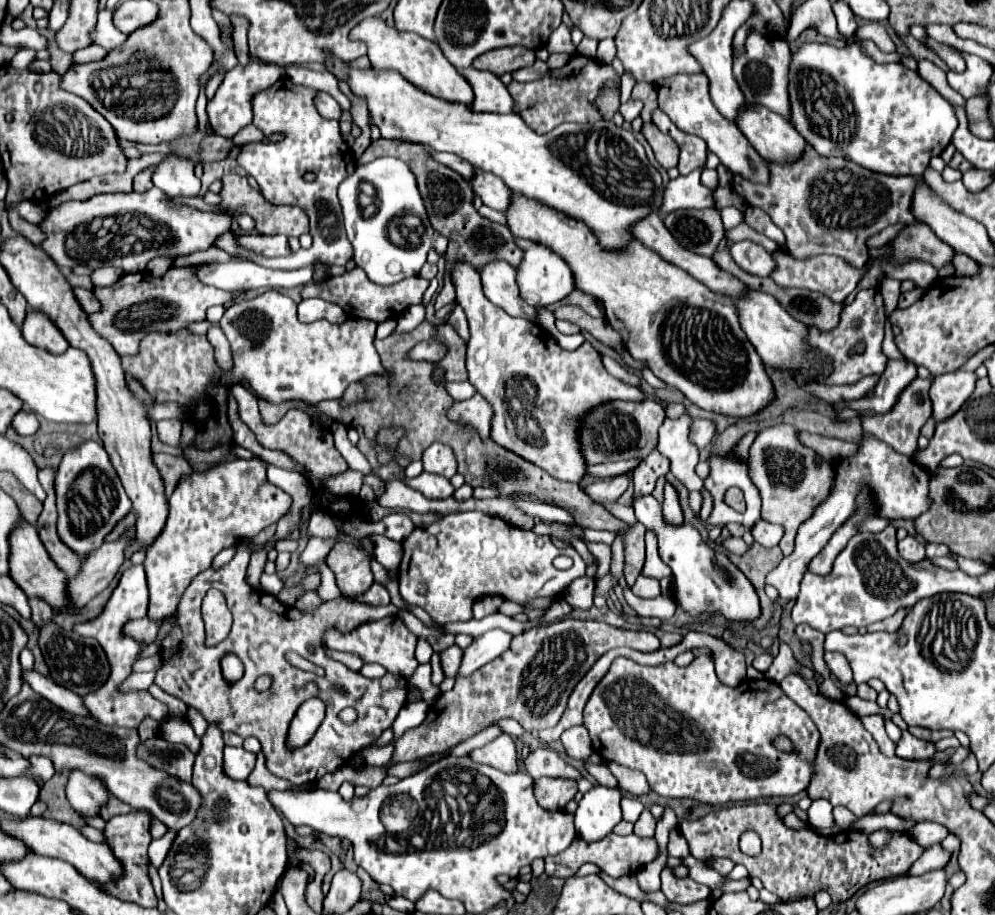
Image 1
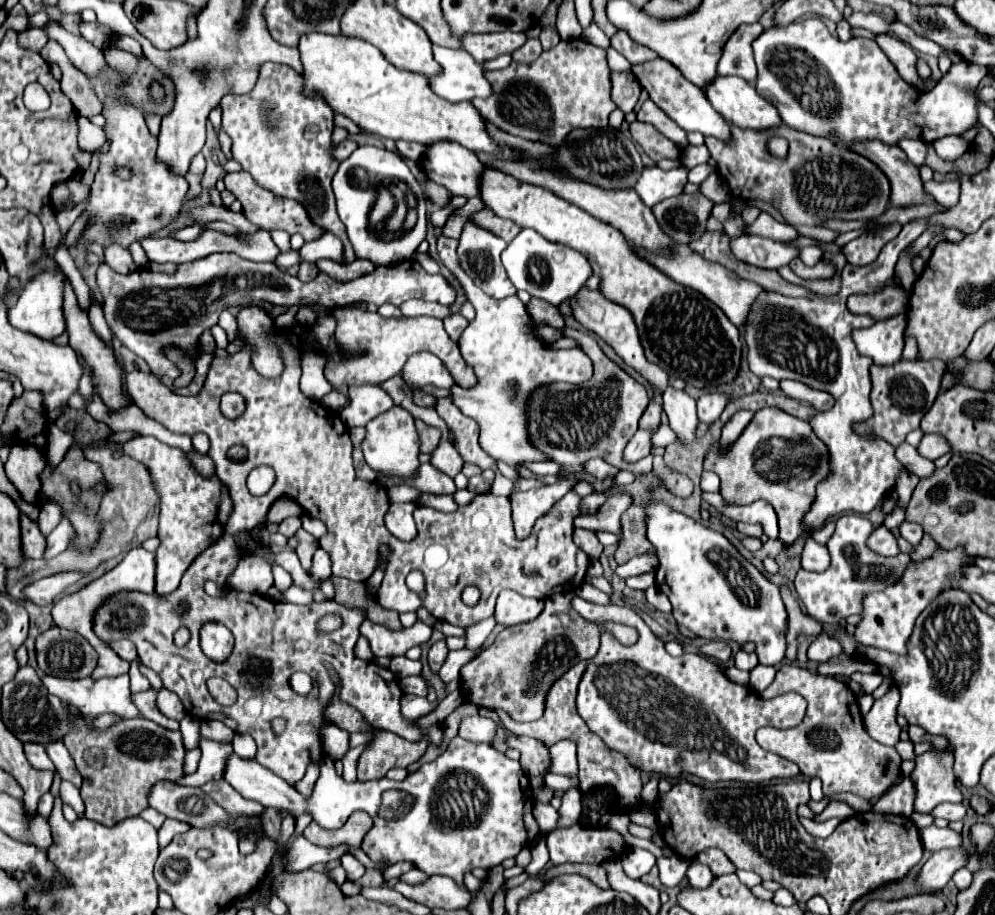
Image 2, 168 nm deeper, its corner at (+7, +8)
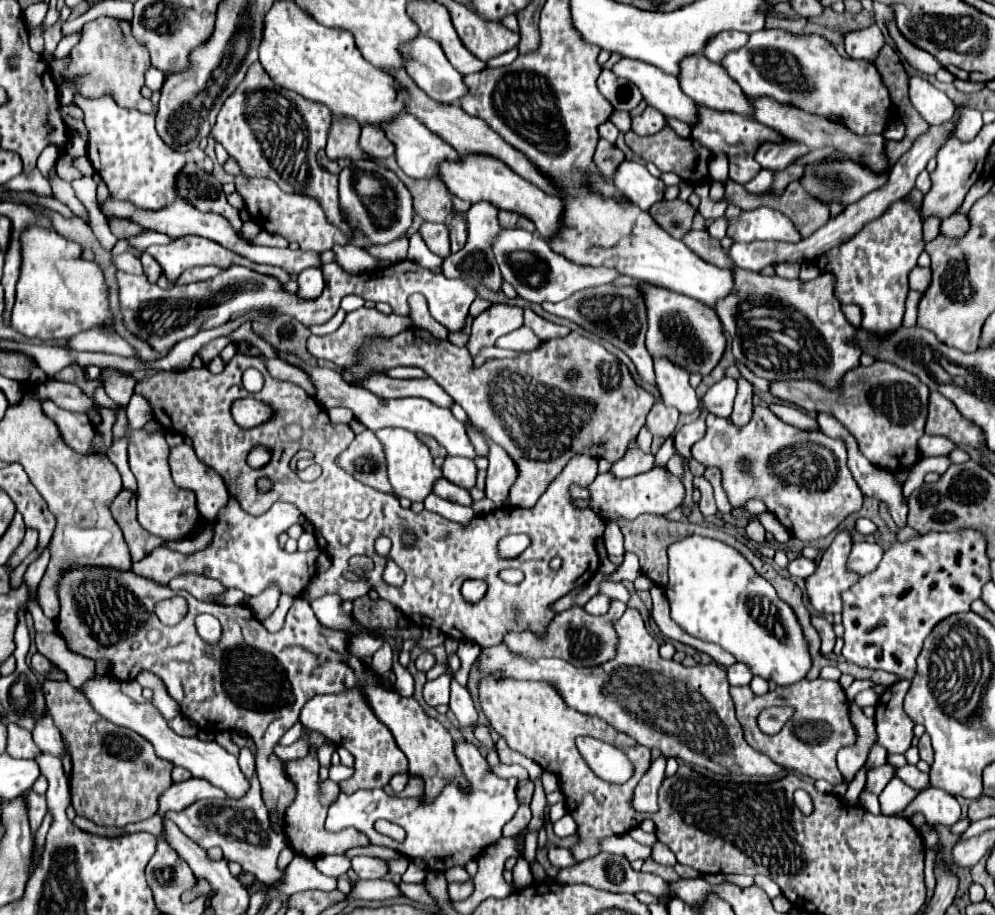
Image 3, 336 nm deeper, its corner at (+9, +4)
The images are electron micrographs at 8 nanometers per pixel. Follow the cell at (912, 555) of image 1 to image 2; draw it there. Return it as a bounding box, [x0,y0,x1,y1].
[868,526,900,556]

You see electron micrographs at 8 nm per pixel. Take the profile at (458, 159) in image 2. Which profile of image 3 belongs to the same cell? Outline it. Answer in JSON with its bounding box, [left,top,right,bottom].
[376,112,458,178]

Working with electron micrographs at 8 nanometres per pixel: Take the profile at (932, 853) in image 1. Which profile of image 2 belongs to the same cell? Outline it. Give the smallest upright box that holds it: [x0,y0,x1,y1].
[920,826,962,854]

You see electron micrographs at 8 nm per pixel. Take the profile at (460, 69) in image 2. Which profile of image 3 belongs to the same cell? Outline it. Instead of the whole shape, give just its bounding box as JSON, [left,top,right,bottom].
[400,34,468,104]

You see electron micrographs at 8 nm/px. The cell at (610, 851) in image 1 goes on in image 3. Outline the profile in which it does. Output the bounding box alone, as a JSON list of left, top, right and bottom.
[548,846,574,868]

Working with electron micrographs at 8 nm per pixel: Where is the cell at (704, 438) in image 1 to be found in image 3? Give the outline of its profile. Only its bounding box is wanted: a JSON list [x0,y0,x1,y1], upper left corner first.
[702,378,736,418]

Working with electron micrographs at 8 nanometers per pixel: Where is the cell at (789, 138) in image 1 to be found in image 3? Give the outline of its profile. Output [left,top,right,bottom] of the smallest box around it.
[678,54,752,116]

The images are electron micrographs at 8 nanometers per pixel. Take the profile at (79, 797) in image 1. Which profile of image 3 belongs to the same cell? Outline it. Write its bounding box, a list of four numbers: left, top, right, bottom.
[32,712,64,756]

